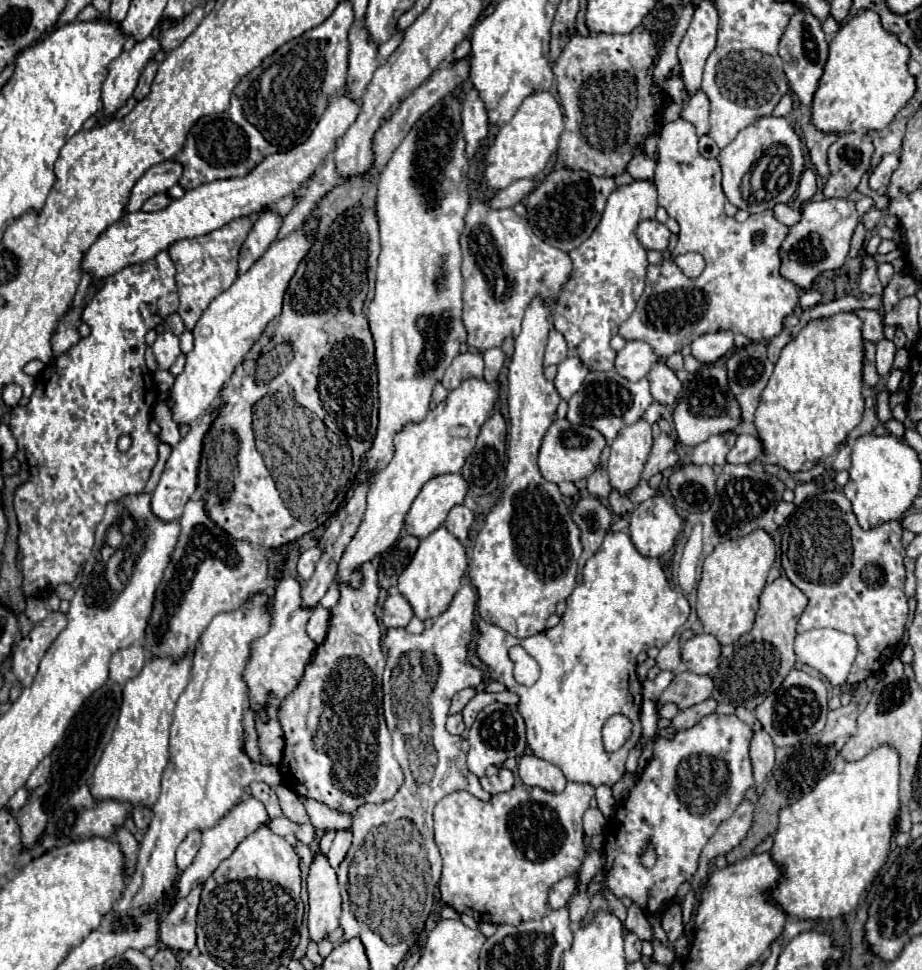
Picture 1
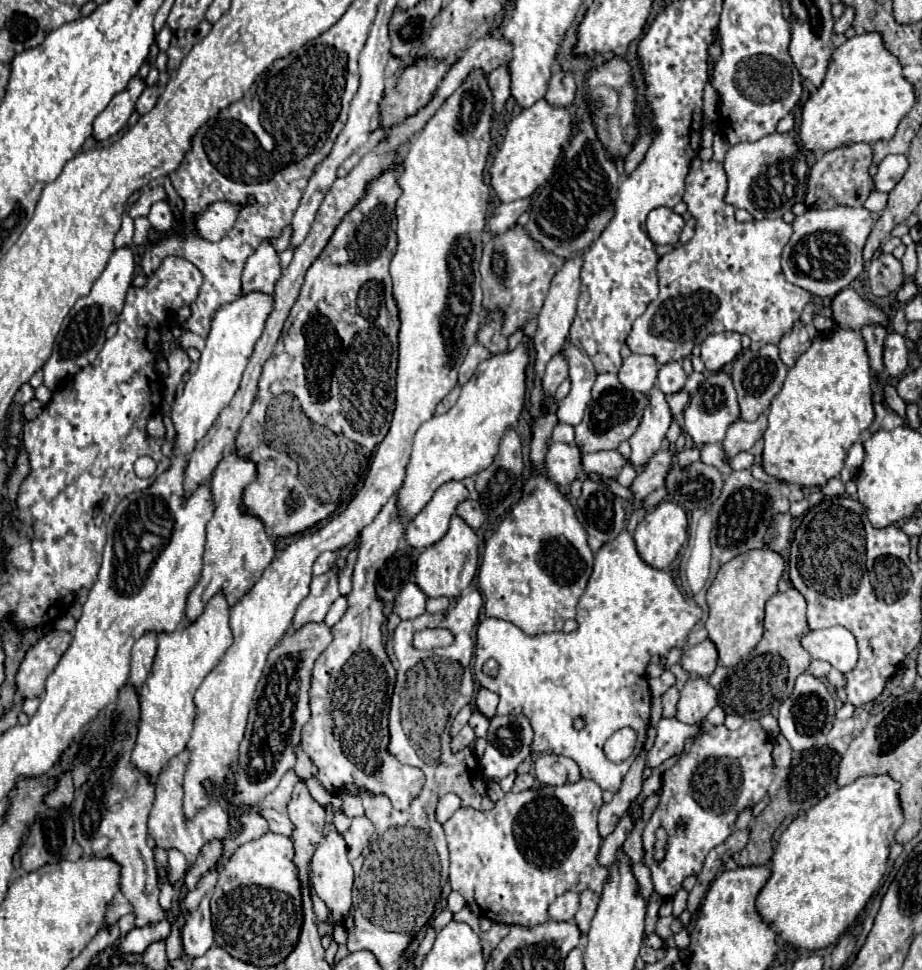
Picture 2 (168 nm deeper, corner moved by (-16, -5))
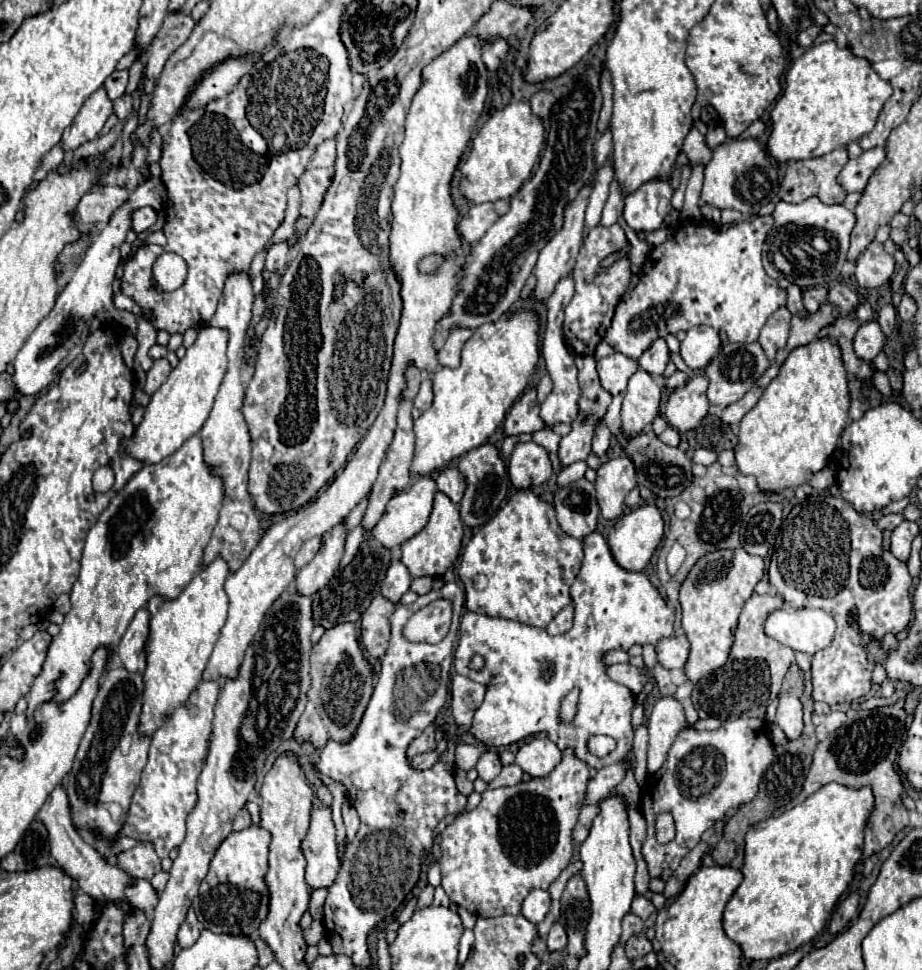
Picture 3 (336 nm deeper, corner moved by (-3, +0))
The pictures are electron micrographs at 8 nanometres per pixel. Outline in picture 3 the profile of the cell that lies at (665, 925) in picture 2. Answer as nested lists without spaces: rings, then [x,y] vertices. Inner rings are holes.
[[[637,894],[637,896],[633,898],[633,902],[631,902],[631,912],[637,914],[639,918],[643,918],[643,920],[647,920],[647,916],[649,916],[653,910],[655,910],[655,906],[653,906],[645,896],[641,896],[641,894]]]

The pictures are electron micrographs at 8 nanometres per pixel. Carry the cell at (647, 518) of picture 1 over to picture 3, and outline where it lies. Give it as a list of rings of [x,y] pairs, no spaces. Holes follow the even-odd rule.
[[[641,506],[621,518],[617,518],[617,522],[611,526],[609,534],[607,534],[607,544],[609,544],[609,550],[615,558],[615,562],[629,570],[629,572],[641,572],[649,558],[653,556],[655,548],[659,546],[663,538],[663,518],[661,518],[661,512],[657,510],[657,506]]]

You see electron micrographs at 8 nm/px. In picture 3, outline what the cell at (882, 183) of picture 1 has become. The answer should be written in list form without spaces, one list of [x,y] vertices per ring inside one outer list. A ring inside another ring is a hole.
[[[869,148],[863,150],[859,158],[851,158],[837,176],[837,182],[843,186],[845,192],[861,192],[867,186],[869,176],[875,168],[885,160],[883,148]]]

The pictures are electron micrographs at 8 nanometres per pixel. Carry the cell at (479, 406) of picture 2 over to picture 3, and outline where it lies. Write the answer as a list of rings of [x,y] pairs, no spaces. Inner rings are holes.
[[[521,308],[513,314],[503,314],[497,322],[489,322],[479,326],[473,336],[467,340],[461,352],[461,364],[457,368],[445,368],[439,366],[433,372],[433,406],[423,412],[415,420],[415,458],[411,464],[411,472],[425,476],[431,474],[451,462],[455,462],[459,456],[469,452],[471,448],[477,448],[487,442],[487,438],[497,430],[497,426],[505,420],[507,410],[511,404],[523,394],[523,390],[531,384],[535,376],[535,368],[539,362],[539,314],[533,308]]]

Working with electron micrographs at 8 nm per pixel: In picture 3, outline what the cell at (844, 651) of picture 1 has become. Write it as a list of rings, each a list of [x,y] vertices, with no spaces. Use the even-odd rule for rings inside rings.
[[[781,608],[773,610],[763,630],[767,636],[777,642],[807,654],[815,654],[817,650],[827,648],[831,644],[831,636],[835,634],[835,620],[827,616],[823,610],[813,608]]]

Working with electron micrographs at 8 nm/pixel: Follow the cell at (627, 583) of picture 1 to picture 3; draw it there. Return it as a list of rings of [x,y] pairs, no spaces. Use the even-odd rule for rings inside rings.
[[[589,534],[583,540],[583,550],[585,560],[581,572],[570,588],[574,618],[569,632],[549,636],[543,628],[467,612],[459,626],[465,630],[461,630],[455,650],[455,670],[479,684],[489,684],[485,700],[475,710],[471,724],[471,734],[481,744],[499,748],[547,732],[561,750],[567,746],[575,748],[581,760],[587,760],[591,768],[599,770],[607,764],[621,762],[631,750],[631,710],[635,704],[633,692],[605,674],[601,654],[613,648],[629,650],[633,644],[657,644],[661,638],[673,636],[675,614],[643,572],[627,572],[613,560],[601,534]],[[475,654],[485,658],[481,670],[469,668]],[[573,686],[581,690],[579,712],[571,722],[563,722],[559,718],[561,700]],[[595,734],[611,736],[617,742],[615,750],[607,756],[591,754],[587,740]]]

